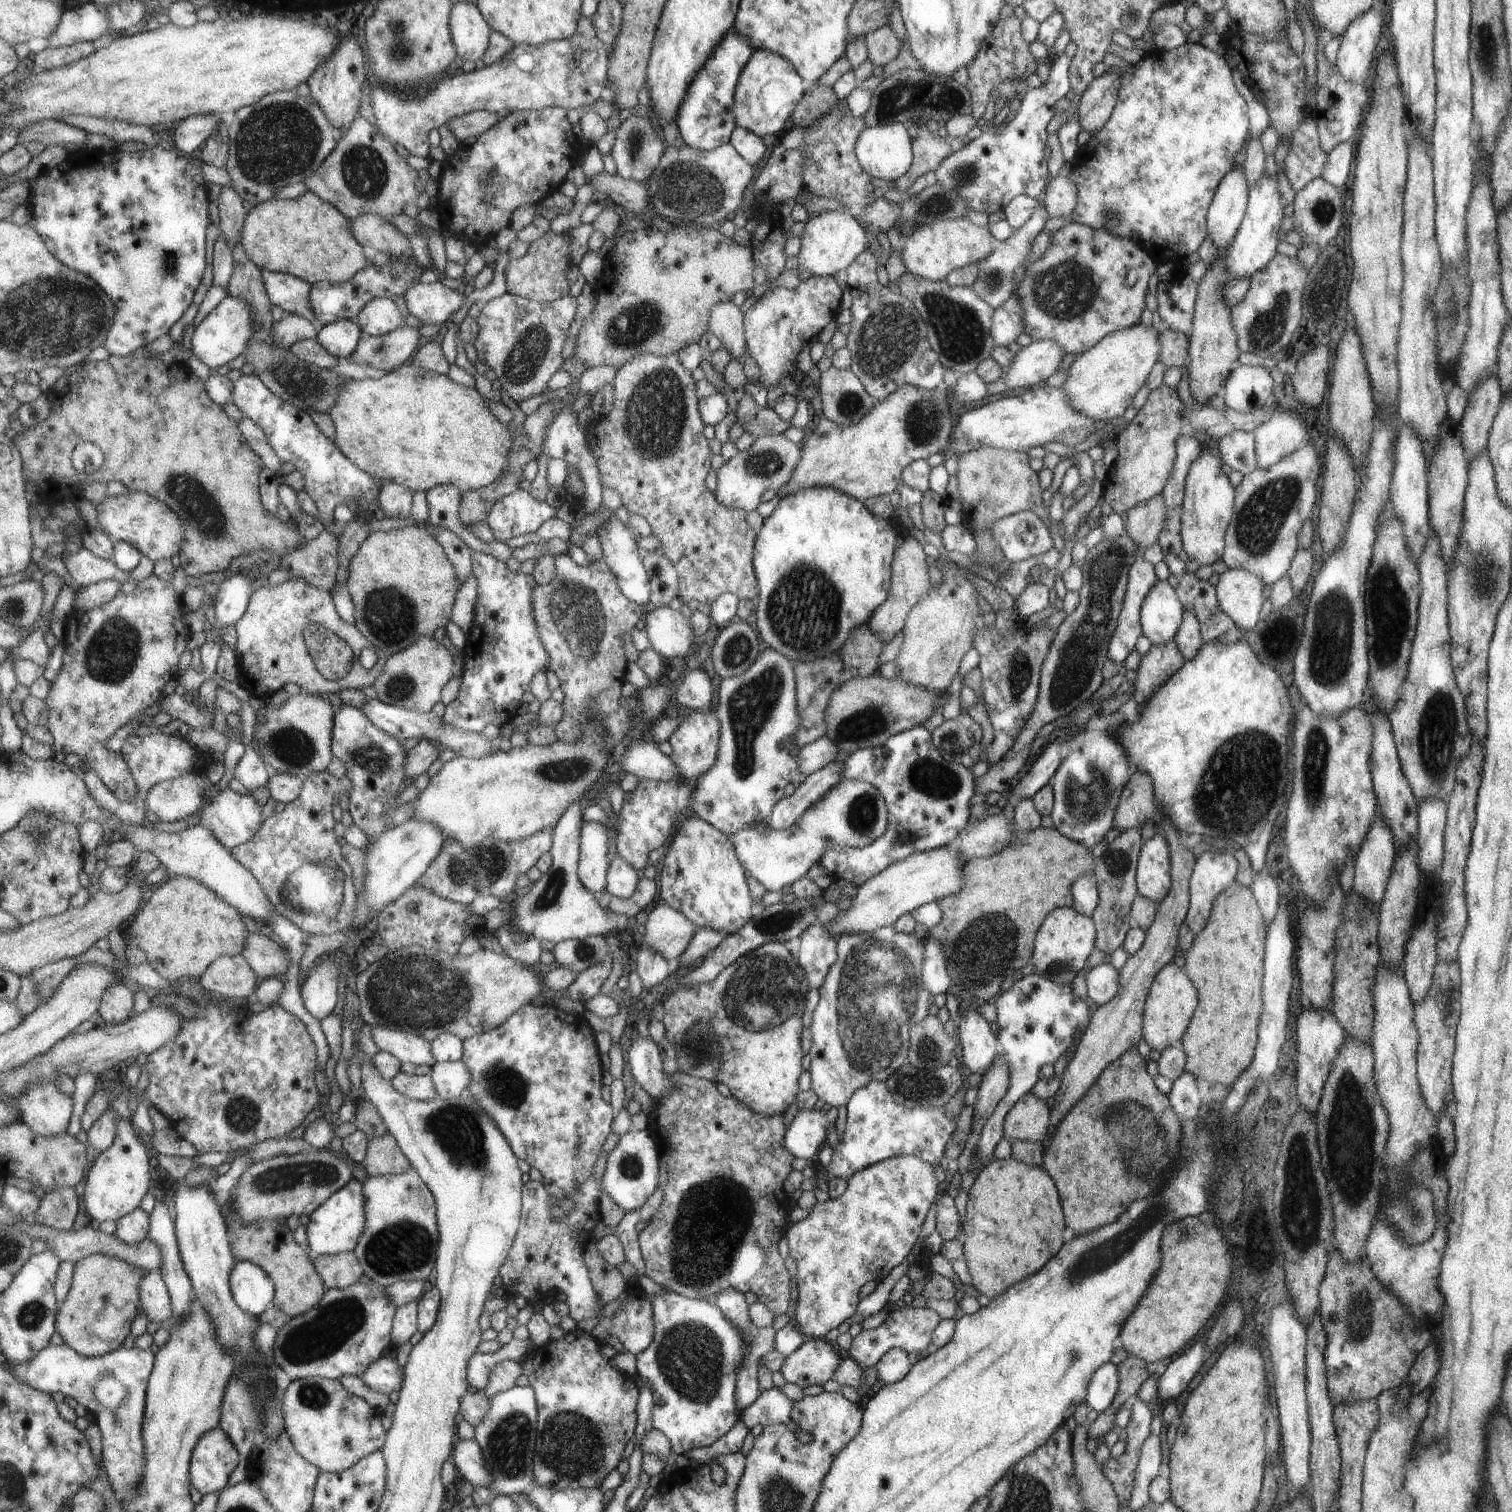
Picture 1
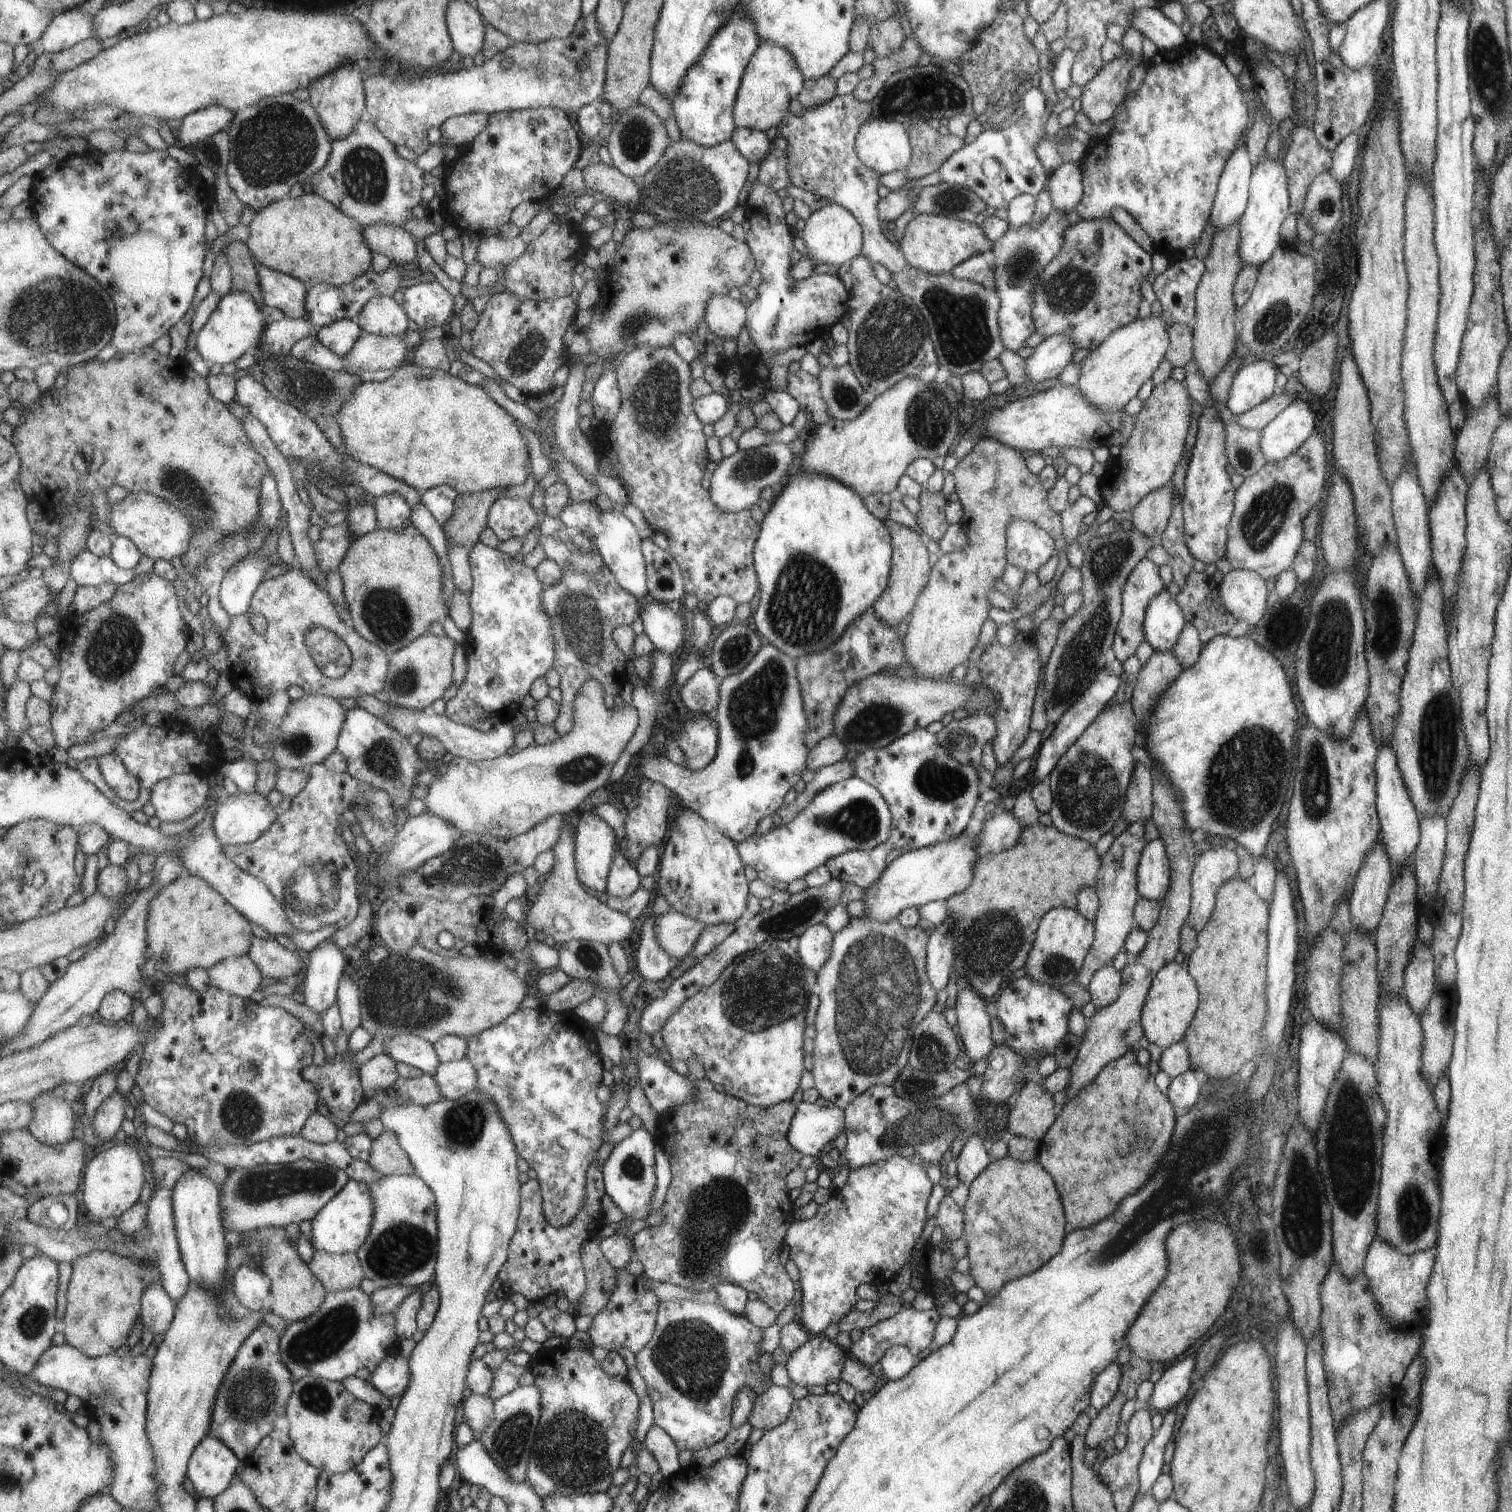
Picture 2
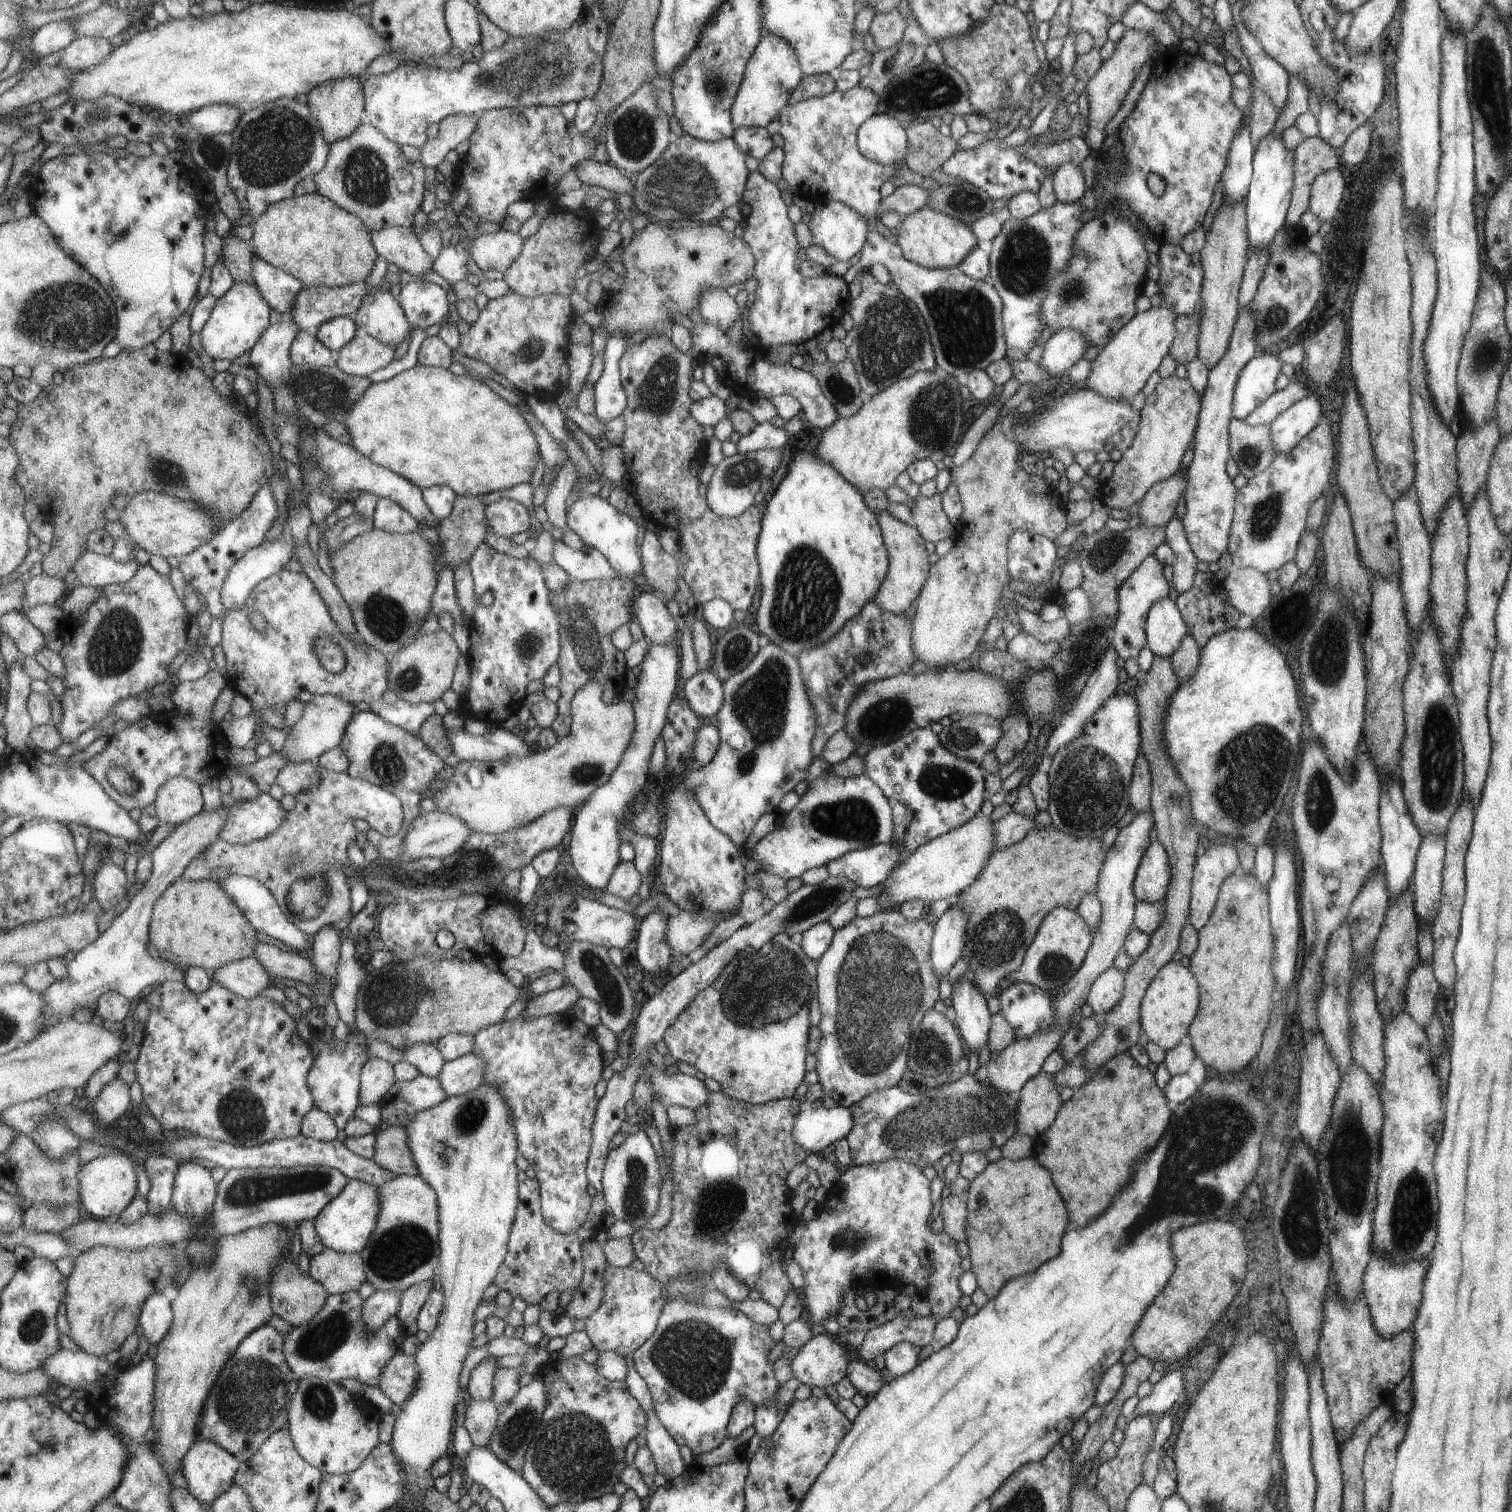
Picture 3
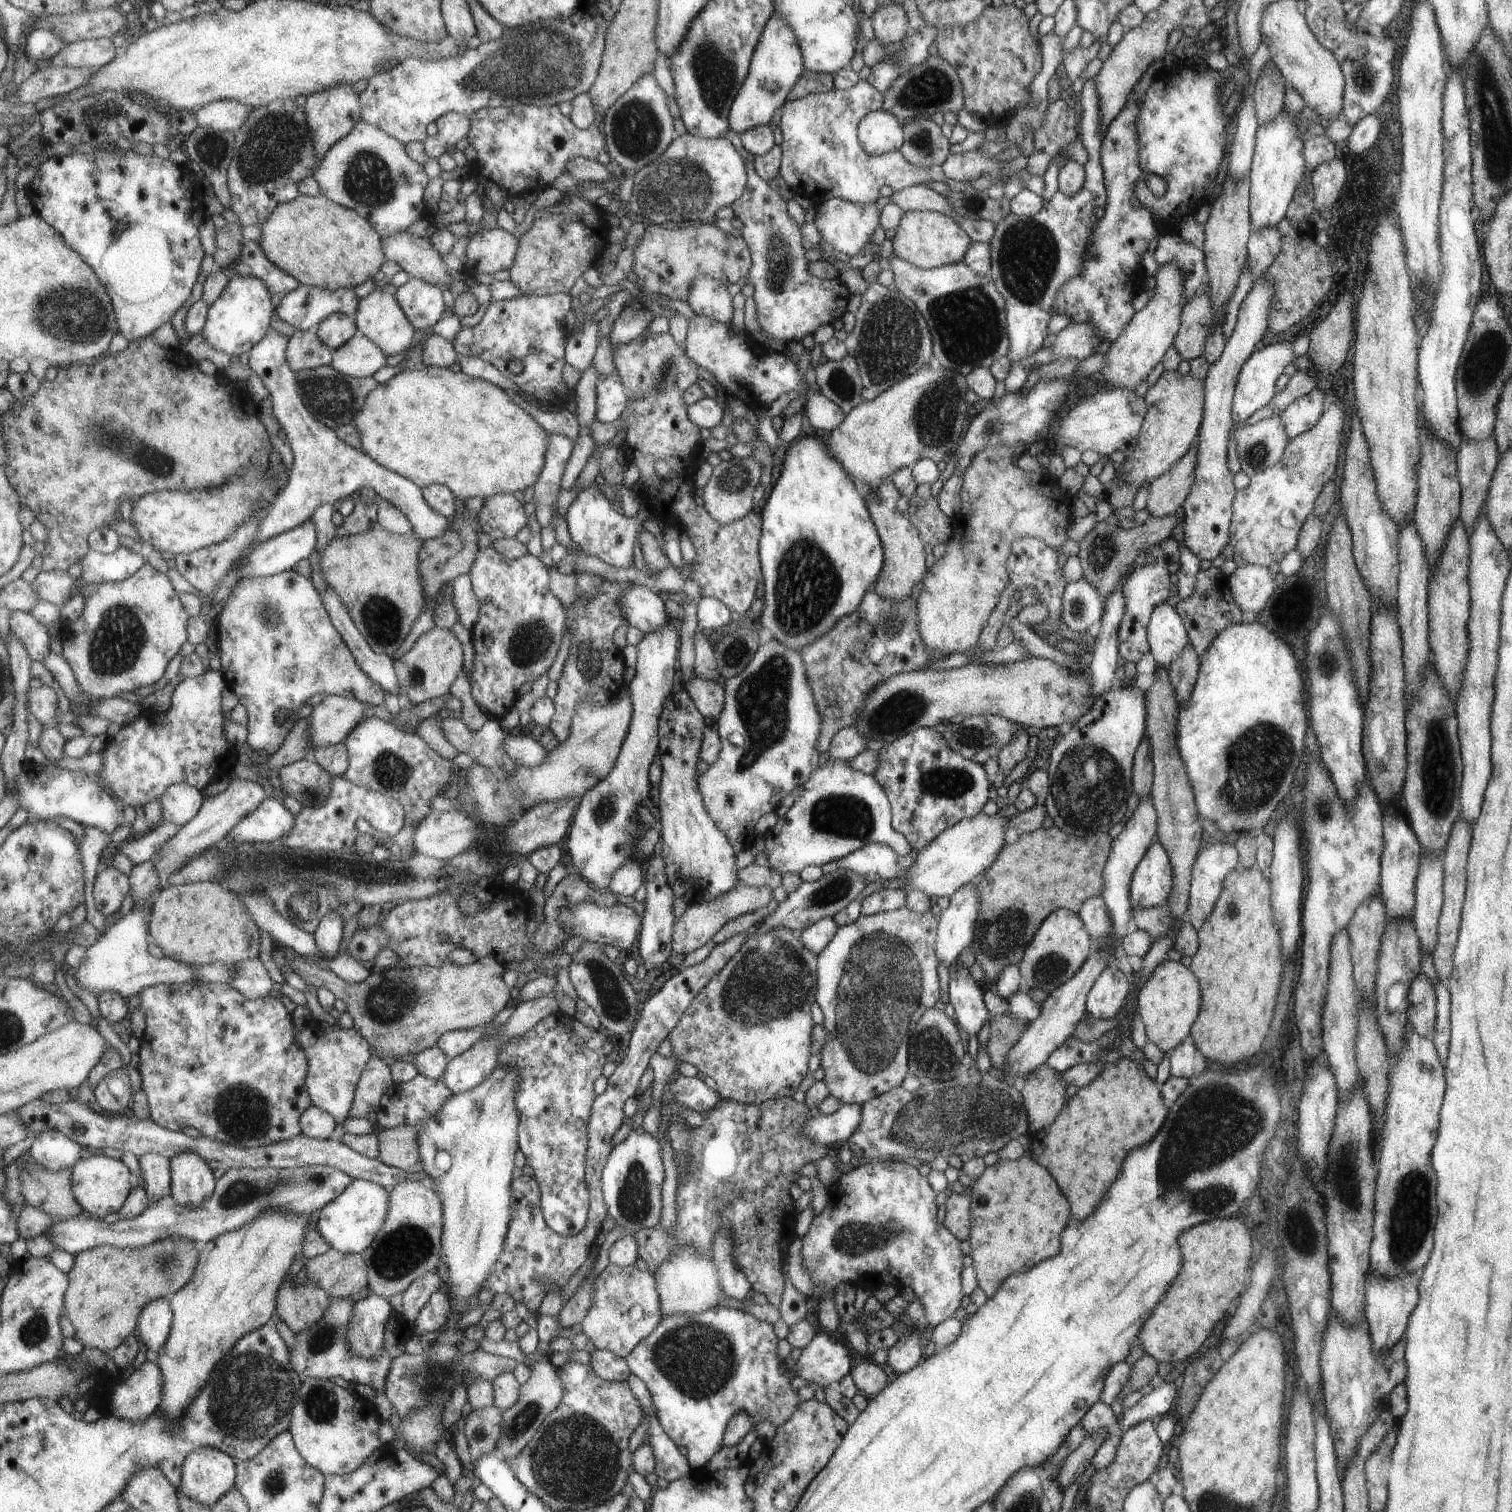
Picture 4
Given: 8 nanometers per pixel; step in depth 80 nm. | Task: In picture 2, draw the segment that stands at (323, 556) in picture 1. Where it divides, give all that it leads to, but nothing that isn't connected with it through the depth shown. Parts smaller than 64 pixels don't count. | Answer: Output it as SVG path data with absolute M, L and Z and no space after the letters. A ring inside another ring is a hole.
M347 520L334 527L325 526L320 539L315 542L317 562L324 574L338 570L352 543L352 530Z

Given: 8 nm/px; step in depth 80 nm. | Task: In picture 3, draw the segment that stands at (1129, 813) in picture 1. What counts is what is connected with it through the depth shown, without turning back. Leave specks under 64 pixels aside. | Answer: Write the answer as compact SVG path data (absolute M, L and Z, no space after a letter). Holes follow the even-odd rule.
M1143 752L1137 755L1135 766L1132 768L1132 782L1129 790L1130 806L1135 812L1147 811L1151 802L1152 774Z

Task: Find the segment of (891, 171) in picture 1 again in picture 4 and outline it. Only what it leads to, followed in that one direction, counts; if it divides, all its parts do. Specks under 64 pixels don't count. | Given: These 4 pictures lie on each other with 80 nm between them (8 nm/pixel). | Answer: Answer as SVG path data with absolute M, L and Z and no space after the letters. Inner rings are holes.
M882 109L871 111L859 121L857 137L859 144L869 156L881 156L887 152L899 151L904 132L895 116Z

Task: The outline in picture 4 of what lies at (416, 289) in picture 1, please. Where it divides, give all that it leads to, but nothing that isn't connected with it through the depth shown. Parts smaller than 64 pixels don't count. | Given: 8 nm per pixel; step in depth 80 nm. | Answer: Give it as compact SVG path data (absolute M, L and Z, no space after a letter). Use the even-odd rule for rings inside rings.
M409 277L397 288L395 296L405 314L416 329L427 331L433 328L448 309L445 307L443 289L426 280Z

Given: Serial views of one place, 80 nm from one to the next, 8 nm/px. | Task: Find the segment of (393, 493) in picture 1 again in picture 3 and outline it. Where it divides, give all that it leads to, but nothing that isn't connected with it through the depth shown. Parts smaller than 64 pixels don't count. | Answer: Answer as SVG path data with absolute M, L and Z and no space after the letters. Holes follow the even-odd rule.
M386 497L378 501L374 526L389 533L415 532L420 529L417 518L405 506Z

